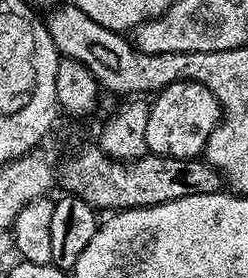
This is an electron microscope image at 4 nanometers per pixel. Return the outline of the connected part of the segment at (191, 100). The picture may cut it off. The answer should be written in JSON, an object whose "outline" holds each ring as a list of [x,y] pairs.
{"outline":[[[175,80],[164,85],[165,88],[149,104],[147,118],[147,146],[155,156],[170,156],[192,160],[200,157],[207,146],[207,138],[215,130],[221,120],[221,107],[207,90],[197,80]]]}

